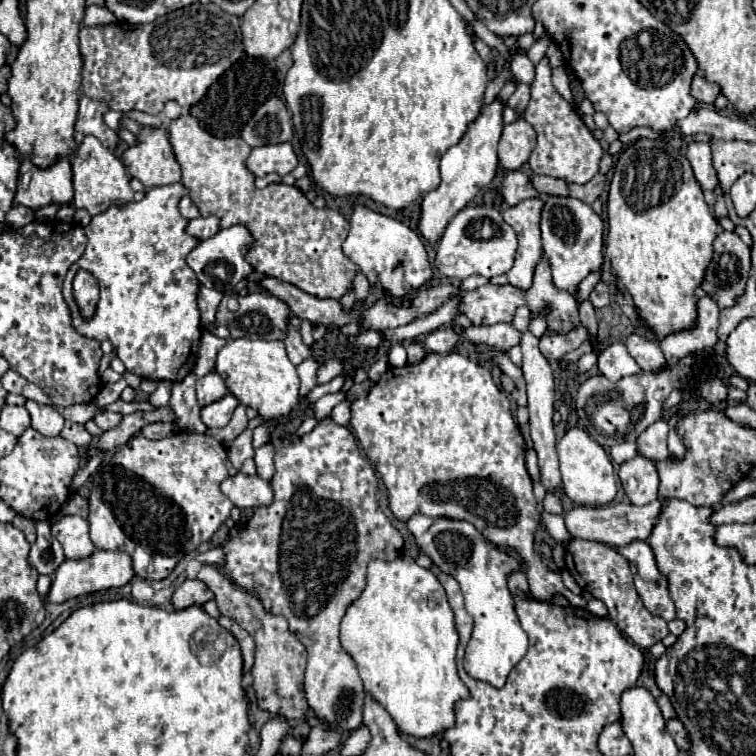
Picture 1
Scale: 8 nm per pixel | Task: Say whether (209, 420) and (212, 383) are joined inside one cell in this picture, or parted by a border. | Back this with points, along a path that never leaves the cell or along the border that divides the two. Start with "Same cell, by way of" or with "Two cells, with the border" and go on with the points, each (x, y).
Two cells, with the border (202, 407), (206, 407), (206, 405), (211, 405), (214, 404), (216, 401), (222, 400), (224, 397), (226, 397), (226, 395), (229, 395), (229, 393)

